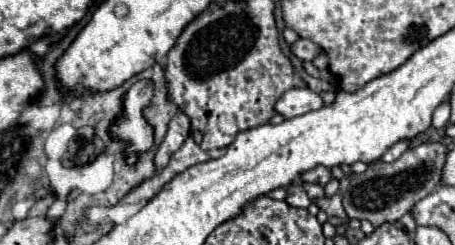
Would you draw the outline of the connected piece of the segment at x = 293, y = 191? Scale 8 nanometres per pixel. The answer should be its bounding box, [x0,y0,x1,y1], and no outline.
[286,180,310,208]

